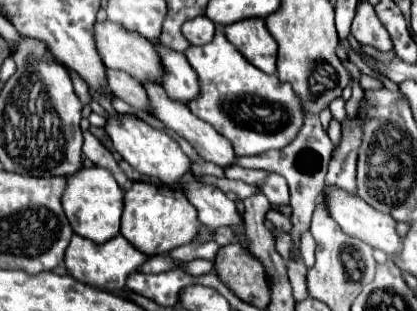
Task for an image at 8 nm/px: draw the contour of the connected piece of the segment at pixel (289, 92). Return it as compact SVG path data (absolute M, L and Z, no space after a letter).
M217 27L211 43L187 47L185 57L195 69L201 89L187 107L199 119L213 125L217 133L227 137L235 155L259 155L263 151L281 149L297 137L305 113L301 111L301 103L297 103L293 89L287 83L279 83L275 75L265 75L245 61L243 55L225 39L221 27Z

